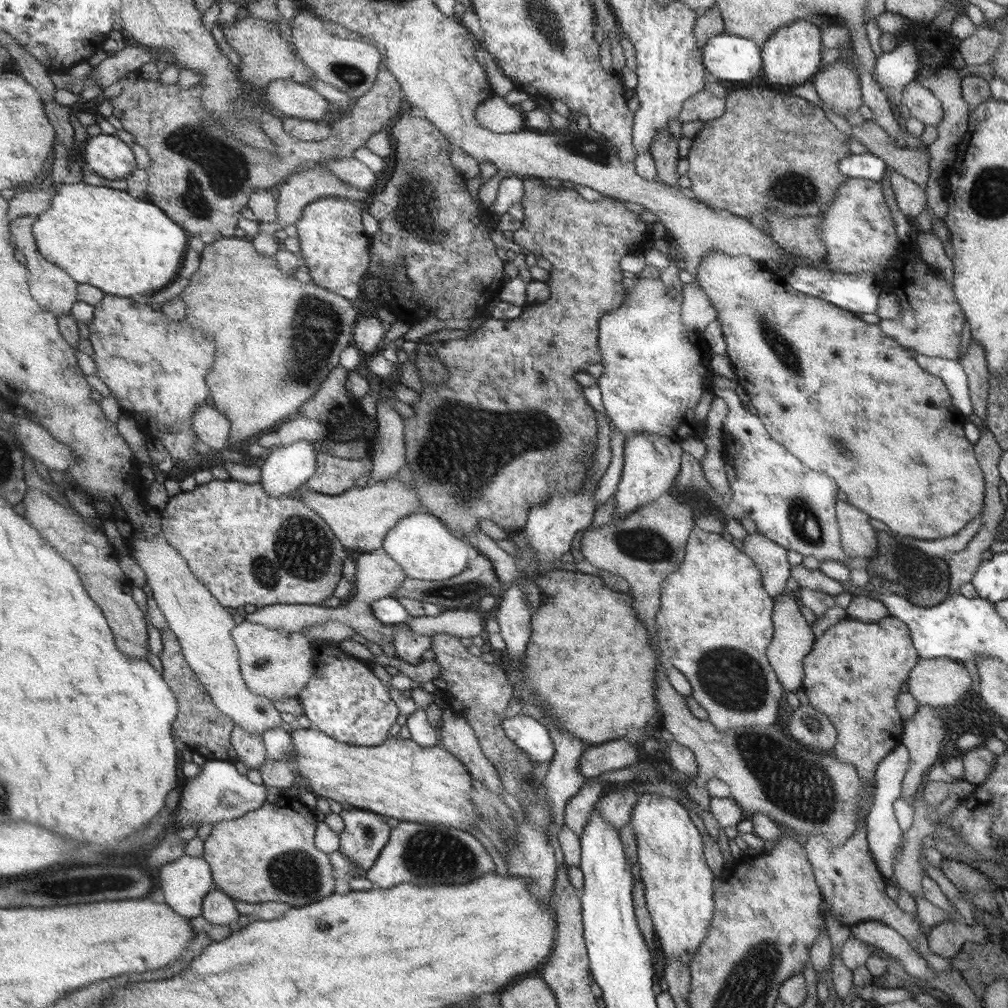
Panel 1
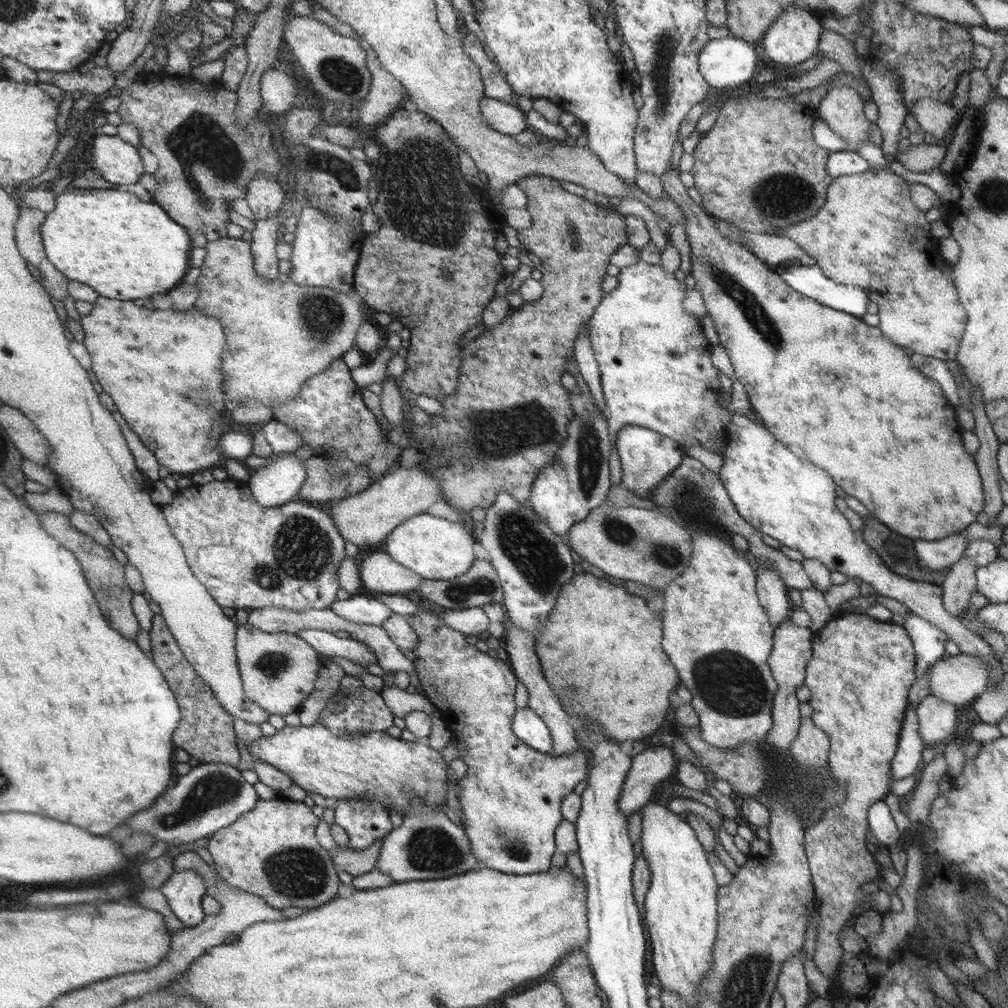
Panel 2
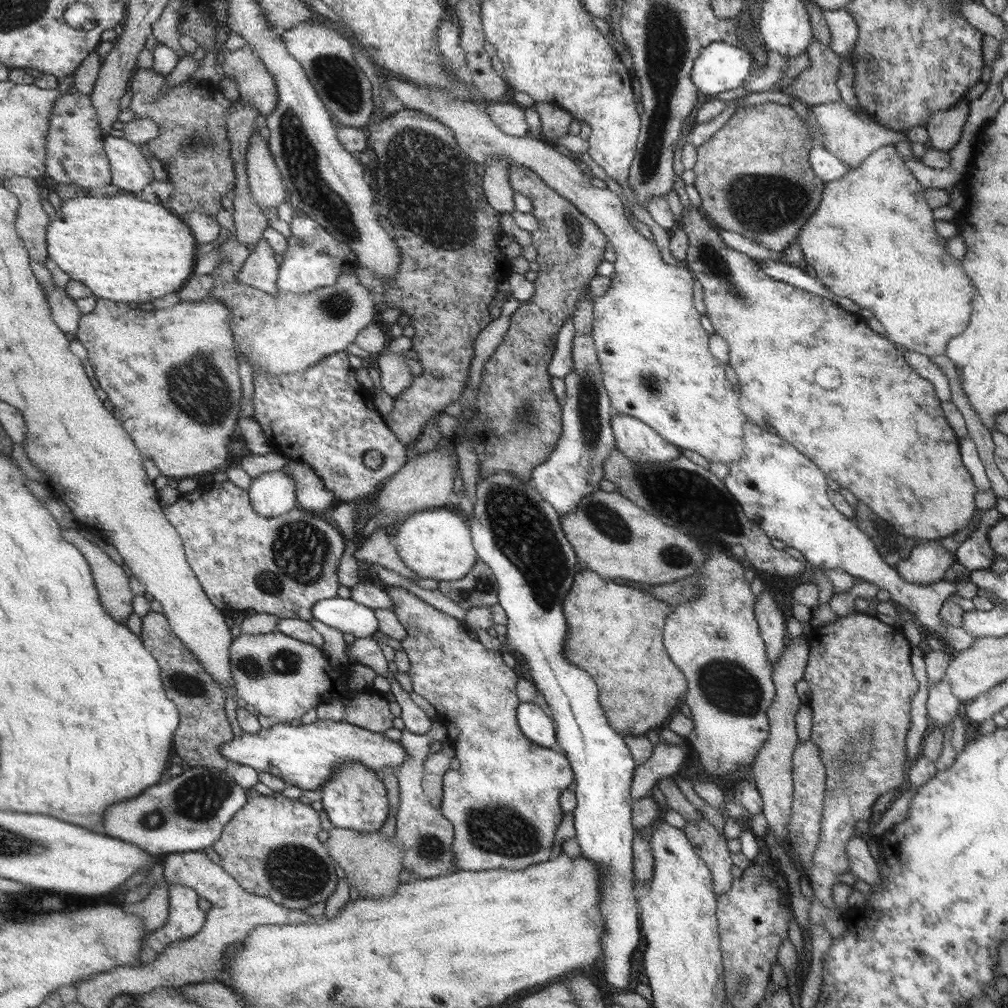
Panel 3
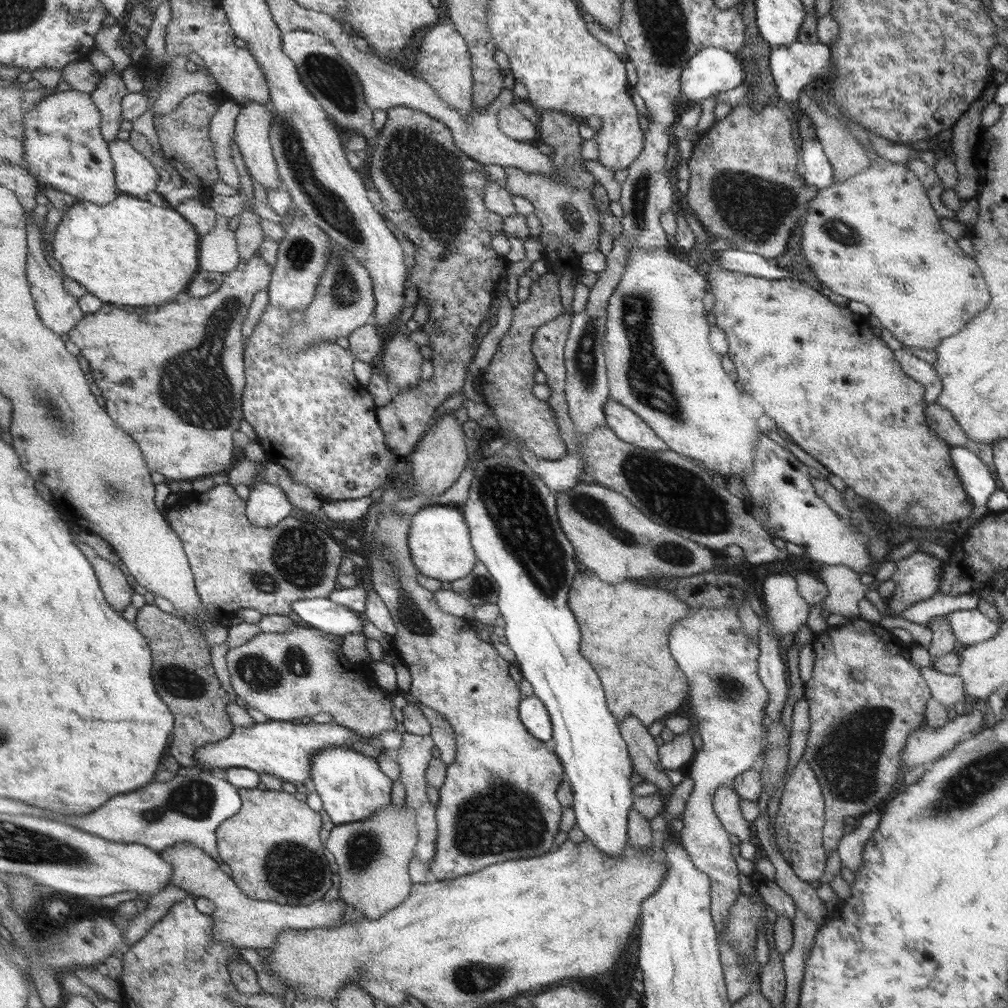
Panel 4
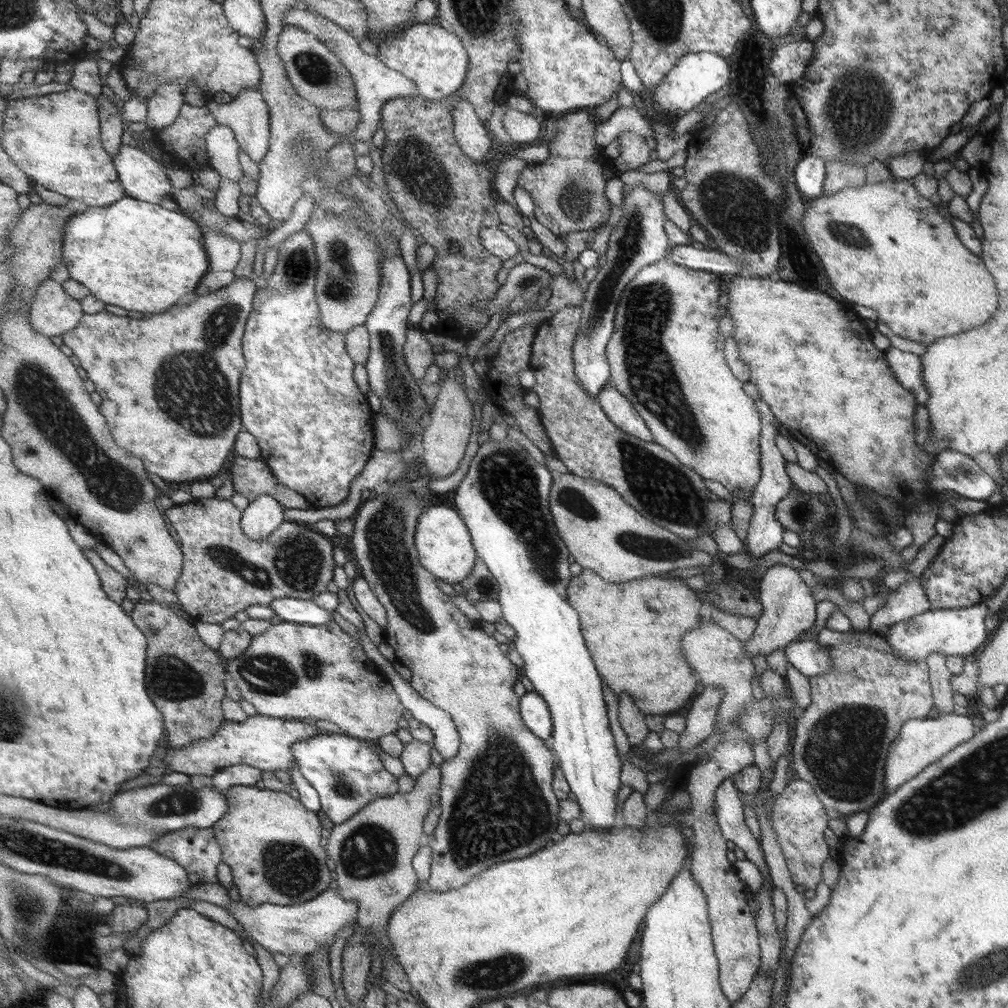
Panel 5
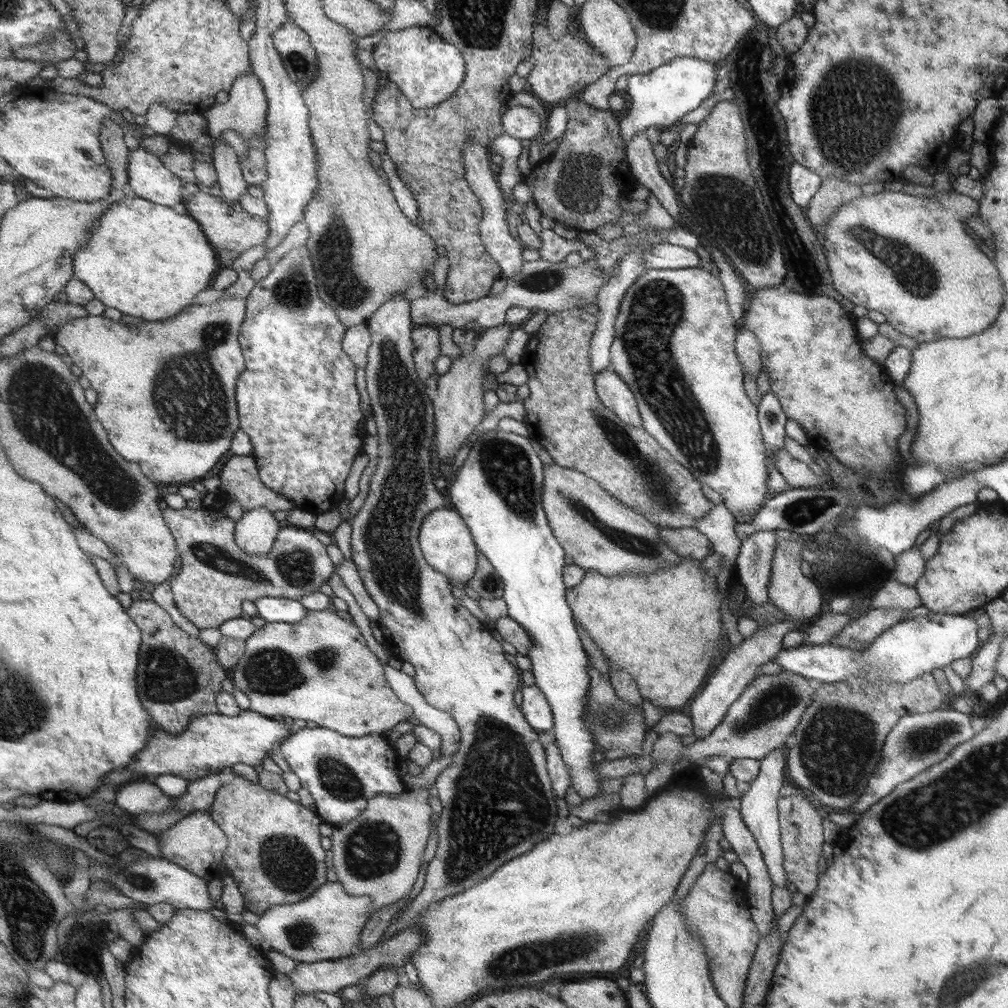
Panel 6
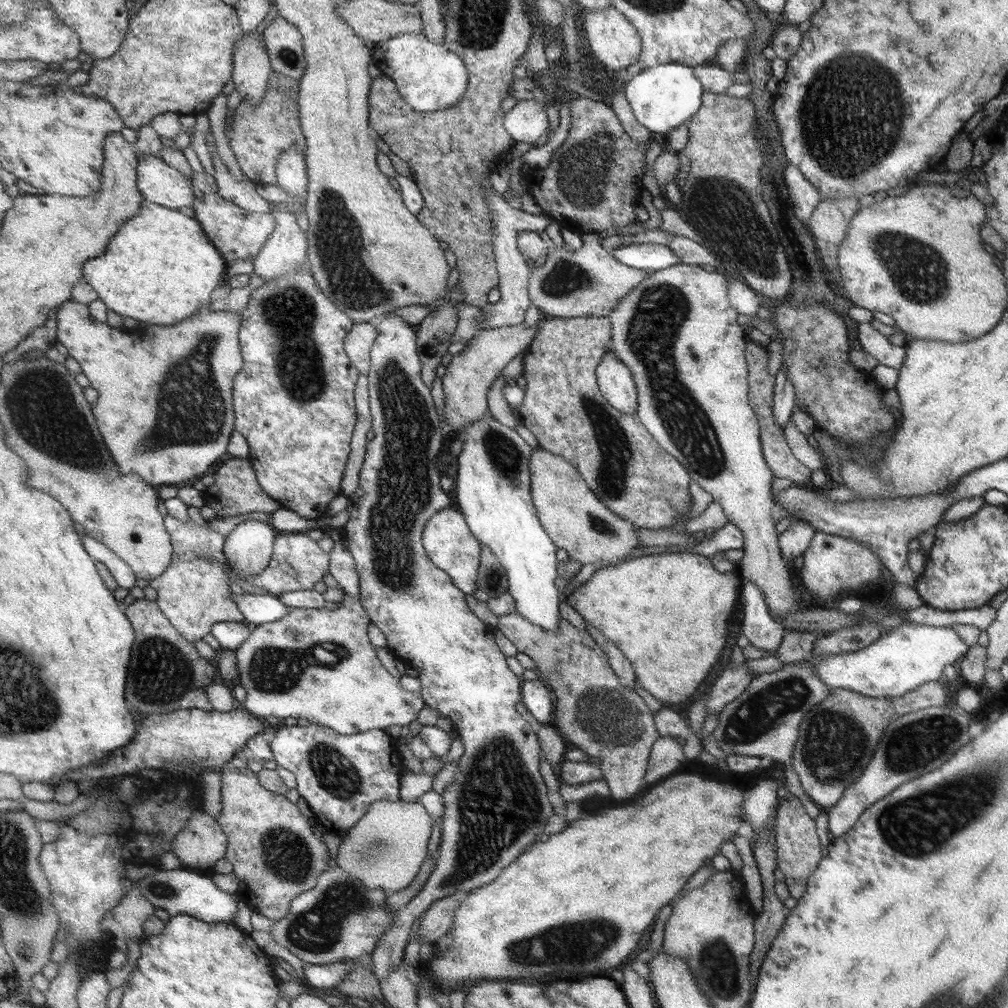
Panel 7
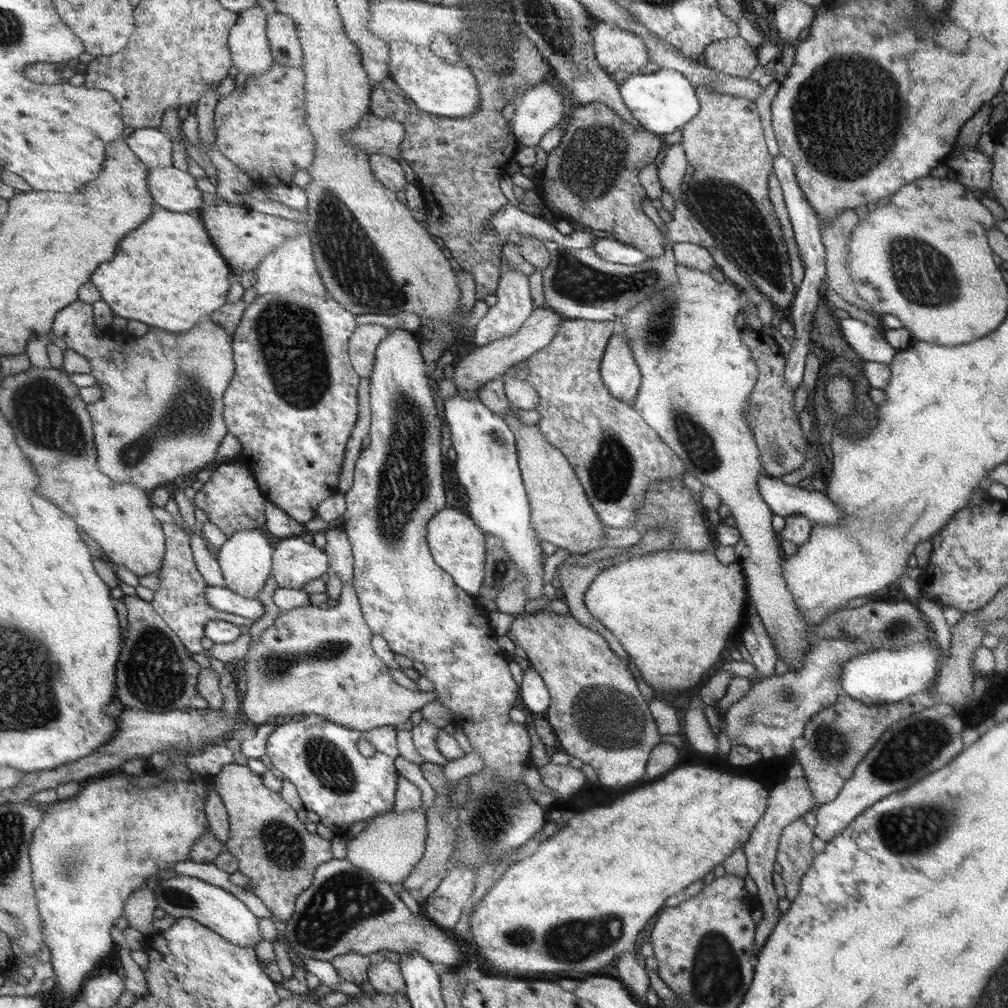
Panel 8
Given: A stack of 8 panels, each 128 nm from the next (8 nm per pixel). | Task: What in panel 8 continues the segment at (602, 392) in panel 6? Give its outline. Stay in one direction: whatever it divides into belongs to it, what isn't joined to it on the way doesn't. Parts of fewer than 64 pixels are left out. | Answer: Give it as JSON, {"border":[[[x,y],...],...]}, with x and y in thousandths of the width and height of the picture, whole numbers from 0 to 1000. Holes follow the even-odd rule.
{"border":[[[611,326],[600,344],[595,373],[612,397],[627,403],[638,374],[628,353],[624,335],[615,326]]]}

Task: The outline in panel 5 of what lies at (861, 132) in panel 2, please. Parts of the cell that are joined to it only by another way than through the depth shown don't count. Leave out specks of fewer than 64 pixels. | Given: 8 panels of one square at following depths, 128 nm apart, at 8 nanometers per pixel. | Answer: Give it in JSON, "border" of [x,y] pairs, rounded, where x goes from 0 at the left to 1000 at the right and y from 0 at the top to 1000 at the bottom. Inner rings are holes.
{"border":[[[838,160],[817,161],[818,177],[813,194],[822,194],[835,187],[852,186],[858,181],[854,164],[842,164]]]}

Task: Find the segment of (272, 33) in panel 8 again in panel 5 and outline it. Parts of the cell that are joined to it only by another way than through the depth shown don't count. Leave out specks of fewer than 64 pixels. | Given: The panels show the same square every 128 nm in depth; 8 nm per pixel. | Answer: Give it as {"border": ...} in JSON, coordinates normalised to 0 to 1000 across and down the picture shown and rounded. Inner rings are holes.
{"border":[[[283,25],[274,44],[274,50],[282,62],[290,87],[303,100],[313,104],[316,109],[340,109],[355,107],[349,75],[336,61],[336,58],[309,33],[301,29]]]}

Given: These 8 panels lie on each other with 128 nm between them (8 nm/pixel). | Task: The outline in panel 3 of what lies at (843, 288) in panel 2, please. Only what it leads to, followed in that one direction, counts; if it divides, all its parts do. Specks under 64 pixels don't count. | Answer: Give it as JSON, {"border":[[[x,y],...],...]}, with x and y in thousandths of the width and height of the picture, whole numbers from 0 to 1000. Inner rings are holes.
{"border":[[[767,257],[749,258],[749,261],[751,261],[751,265],[753,265],[757,271],[761,272],[761,274],[773,280],[779,280],[779,282],[783,282],[783,284],[795,286],[796,289],[805,290],[805,292],[809,292],[812,296],[816,296],[816,298],[824,300],[824,302],[827,302],[830,306],[838,308],[838,310],[850,312],[852,308],[848,300],[842,298],[842,296],[836,296],[824,291],[811,275],[807,277],[802,271],[795,269],[795,267],[789,264],[780,263]]]}

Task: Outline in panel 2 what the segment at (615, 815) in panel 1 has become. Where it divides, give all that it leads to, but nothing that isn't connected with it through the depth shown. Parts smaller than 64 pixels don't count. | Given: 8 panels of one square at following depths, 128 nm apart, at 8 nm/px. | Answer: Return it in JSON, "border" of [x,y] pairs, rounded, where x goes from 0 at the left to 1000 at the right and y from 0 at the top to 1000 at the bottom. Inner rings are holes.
{"border":[[[648,740],[628,749],[628,760],[620,773],[615,790],[615,804],[625,810],[652,790],[652,781],[660,778],[672,758],[666,744]]]}

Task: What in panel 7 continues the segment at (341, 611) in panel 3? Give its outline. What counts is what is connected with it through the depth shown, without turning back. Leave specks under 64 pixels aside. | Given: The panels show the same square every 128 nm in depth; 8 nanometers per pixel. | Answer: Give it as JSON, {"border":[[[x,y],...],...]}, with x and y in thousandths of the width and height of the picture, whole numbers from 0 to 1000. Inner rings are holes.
{"border":[[[227,587],[227,592],[238,604],[239,611],[253,621],[273,617],[283,611],[287,604],[271,590]]]}

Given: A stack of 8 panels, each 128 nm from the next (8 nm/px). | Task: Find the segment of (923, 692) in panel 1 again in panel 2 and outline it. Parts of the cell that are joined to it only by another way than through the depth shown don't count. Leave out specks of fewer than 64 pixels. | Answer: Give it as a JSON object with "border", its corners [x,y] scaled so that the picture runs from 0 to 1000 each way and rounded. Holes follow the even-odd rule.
{"border":[[[951,649],[929,655],[922,671],[922,689],[953,700],[975,688],[984,668],[977,655]]]}

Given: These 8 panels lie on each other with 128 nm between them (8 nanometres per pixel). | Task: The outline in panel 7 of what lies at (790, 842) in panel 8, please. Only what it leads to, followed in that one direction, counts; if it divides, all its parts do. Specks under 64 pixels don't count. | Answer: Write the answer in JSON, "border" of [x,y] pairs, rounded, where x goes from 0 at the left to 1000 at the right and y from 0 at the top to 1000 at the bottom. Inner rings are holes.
{"border":[[[789,792],[773,793],[775,799],[771,801],[771,812],[769,812],[770,861],[777,866],[783,890],[791,893],[798,887],[802,871],[810,863],[815,851],[814,841],[809,829],[809,815],[799,808],[797,800]]]}

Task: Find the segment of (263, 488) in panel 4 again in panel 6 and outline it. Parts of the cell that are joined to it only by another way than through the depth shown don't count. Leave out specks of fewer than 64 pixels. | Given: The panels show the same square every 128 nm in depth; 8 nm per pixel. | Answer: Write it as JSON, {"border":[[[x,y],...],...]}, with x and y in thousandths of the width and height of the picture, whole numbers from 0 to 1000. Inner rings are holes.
{"border":[[[266,505],[243,507],[234,517],[234,541],[249,552],[266,549],[272,542],[271,536],[274,536],[279,521]]]}

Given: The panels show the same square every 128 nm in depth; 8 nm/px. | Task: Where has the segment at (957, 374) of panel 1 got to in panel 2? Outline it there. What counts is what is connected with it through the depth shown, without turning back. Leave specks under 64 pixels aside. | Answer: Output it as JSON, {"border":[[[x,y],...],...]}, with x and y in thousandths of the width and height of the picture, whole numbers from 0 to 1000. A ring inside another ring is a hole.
{"border":[[[906,350],[906,361],[910,361],[910,365],[914,365],[914,369],[918,369],[919,374],[925,374],[930,381],[933,381],[941,401],[945,401],[946,404],[951,403],[949,379],[937,357]]]}

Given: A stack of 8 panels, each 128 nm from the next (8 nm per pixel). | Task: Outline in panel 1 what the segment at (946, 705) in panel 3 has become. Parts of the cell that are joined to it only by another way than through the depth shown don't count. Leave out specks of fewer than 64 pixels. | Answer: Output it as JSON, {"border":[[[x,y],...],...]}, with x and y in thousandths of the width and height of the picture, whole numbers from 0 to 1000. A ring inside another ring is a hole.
{"border":[[[911,700],[910,707],[897,715],[897,724],[894,729],[893,737],[900,742],[902,746],[902,759],[900,765],[894,775],[894,786],[892,792],[899,796],[903,796],[910,788],[914,787],[915,779],[918,776],[916,772],[921,766],[923,760],[931,755],[933,736],[938,731],[938,718],[932,708],[930,701]]]}

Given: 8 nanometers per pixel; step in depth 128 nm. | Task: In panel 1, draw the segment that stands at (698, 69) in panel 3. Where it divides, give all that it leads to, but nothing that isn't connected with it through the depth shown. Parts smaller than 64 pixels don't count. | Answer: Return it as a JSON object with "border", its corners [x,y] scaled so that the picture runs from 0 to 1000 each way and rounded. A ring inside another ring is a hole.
{"border":[[[716,33],[696,46],[697,65],[704,75],[719,80],[744,80],[757,67],[754,46],[739,37]]]}

